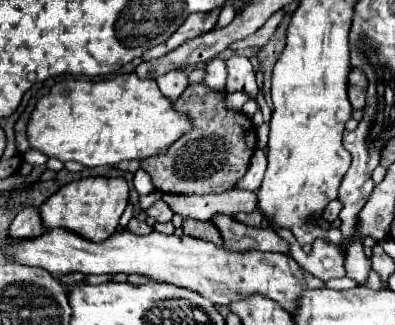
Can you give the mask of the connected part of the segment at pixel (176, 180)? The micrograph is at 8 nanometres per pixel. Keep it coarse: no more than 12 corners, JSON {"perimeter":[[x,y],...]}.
{"perimeter":[[192,84],[192,122],[142,170],[166,194],[220,194],[248,170],[256,128],[226,92]]}

